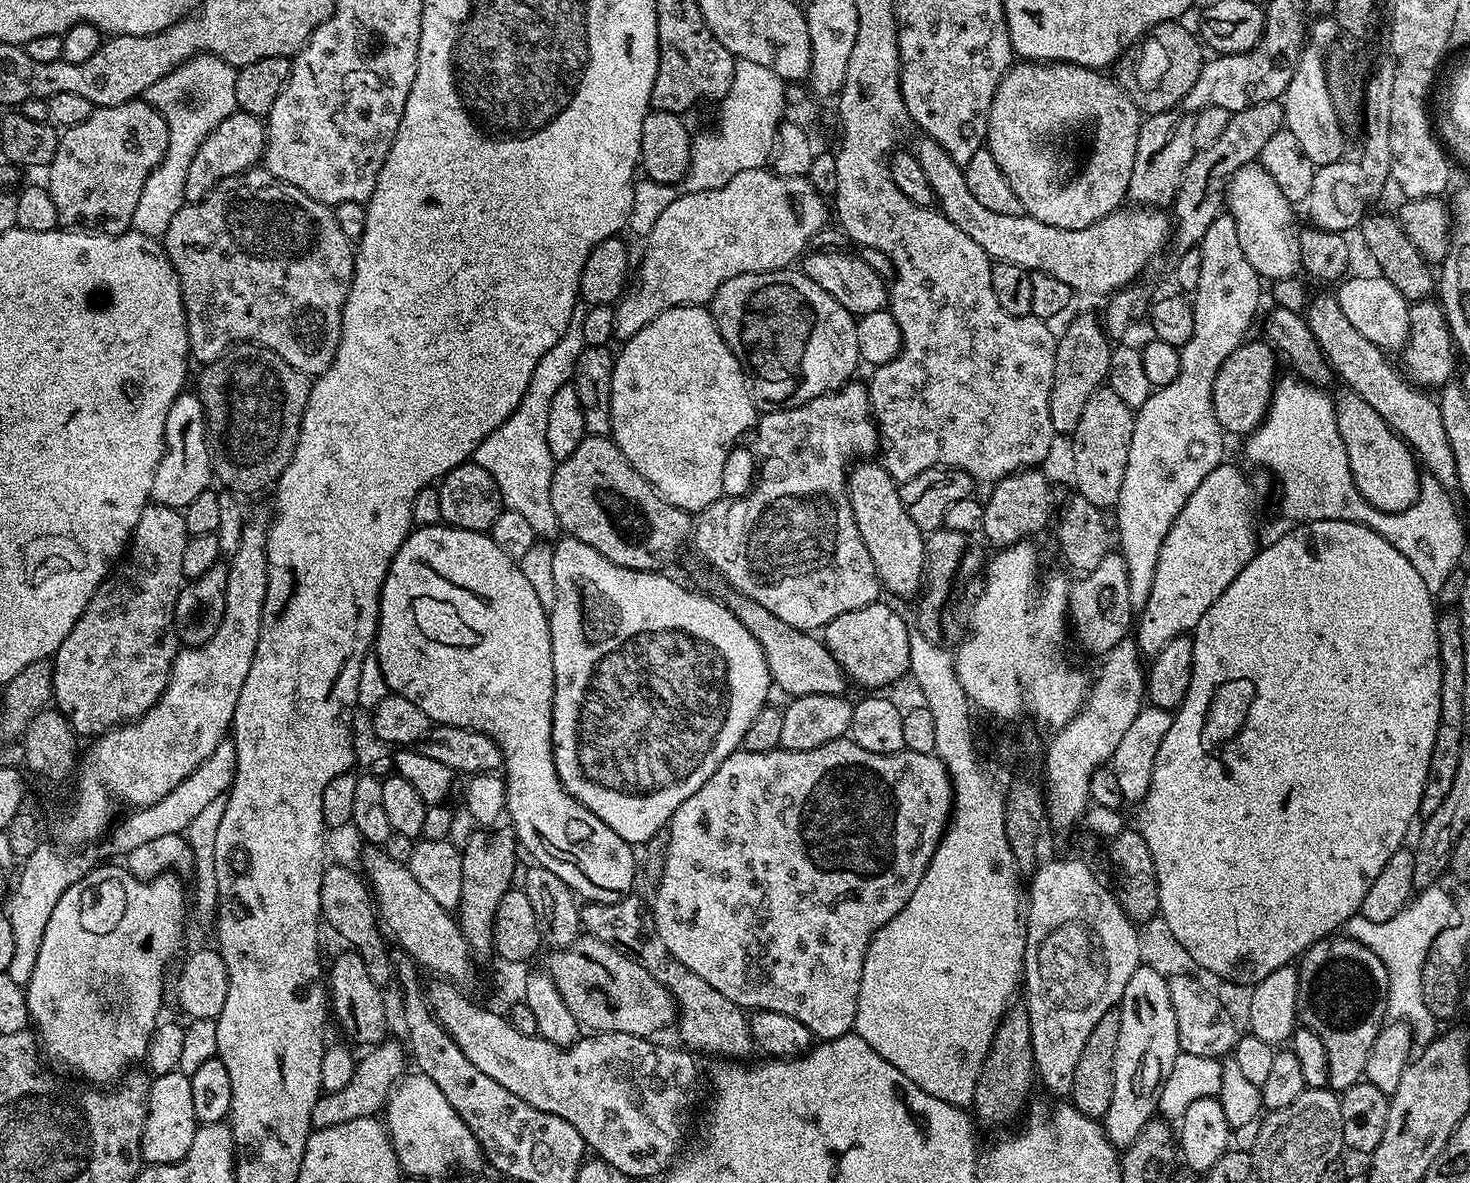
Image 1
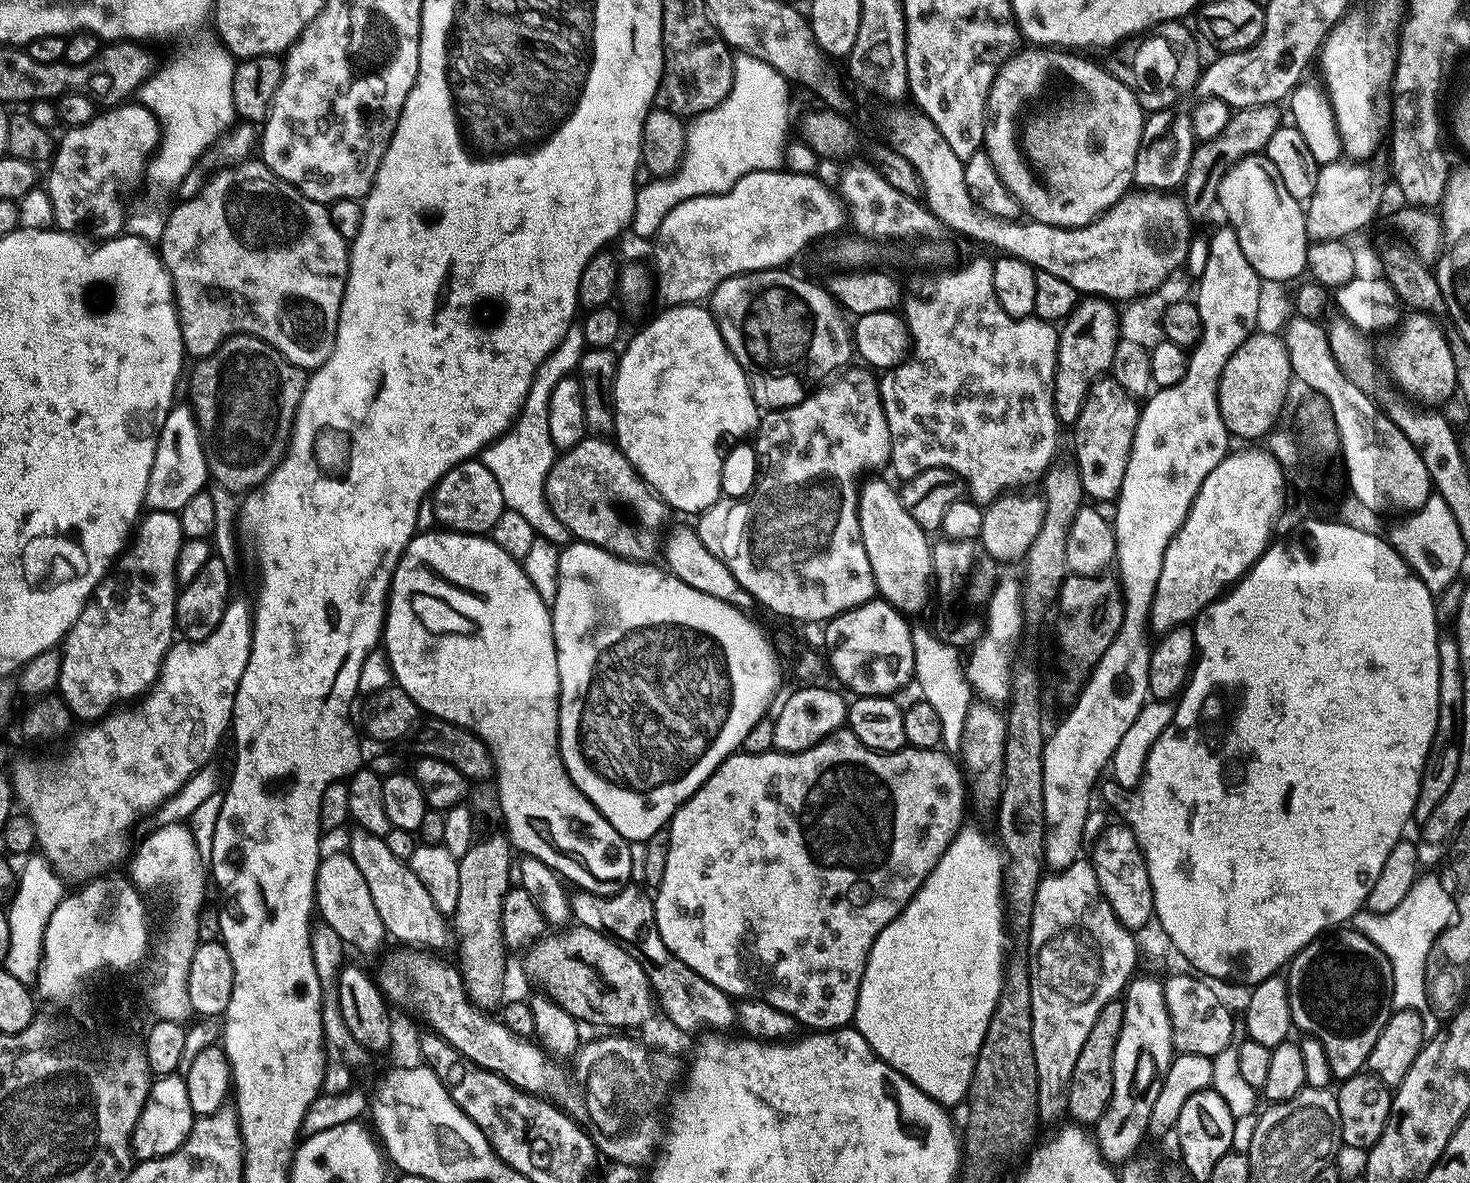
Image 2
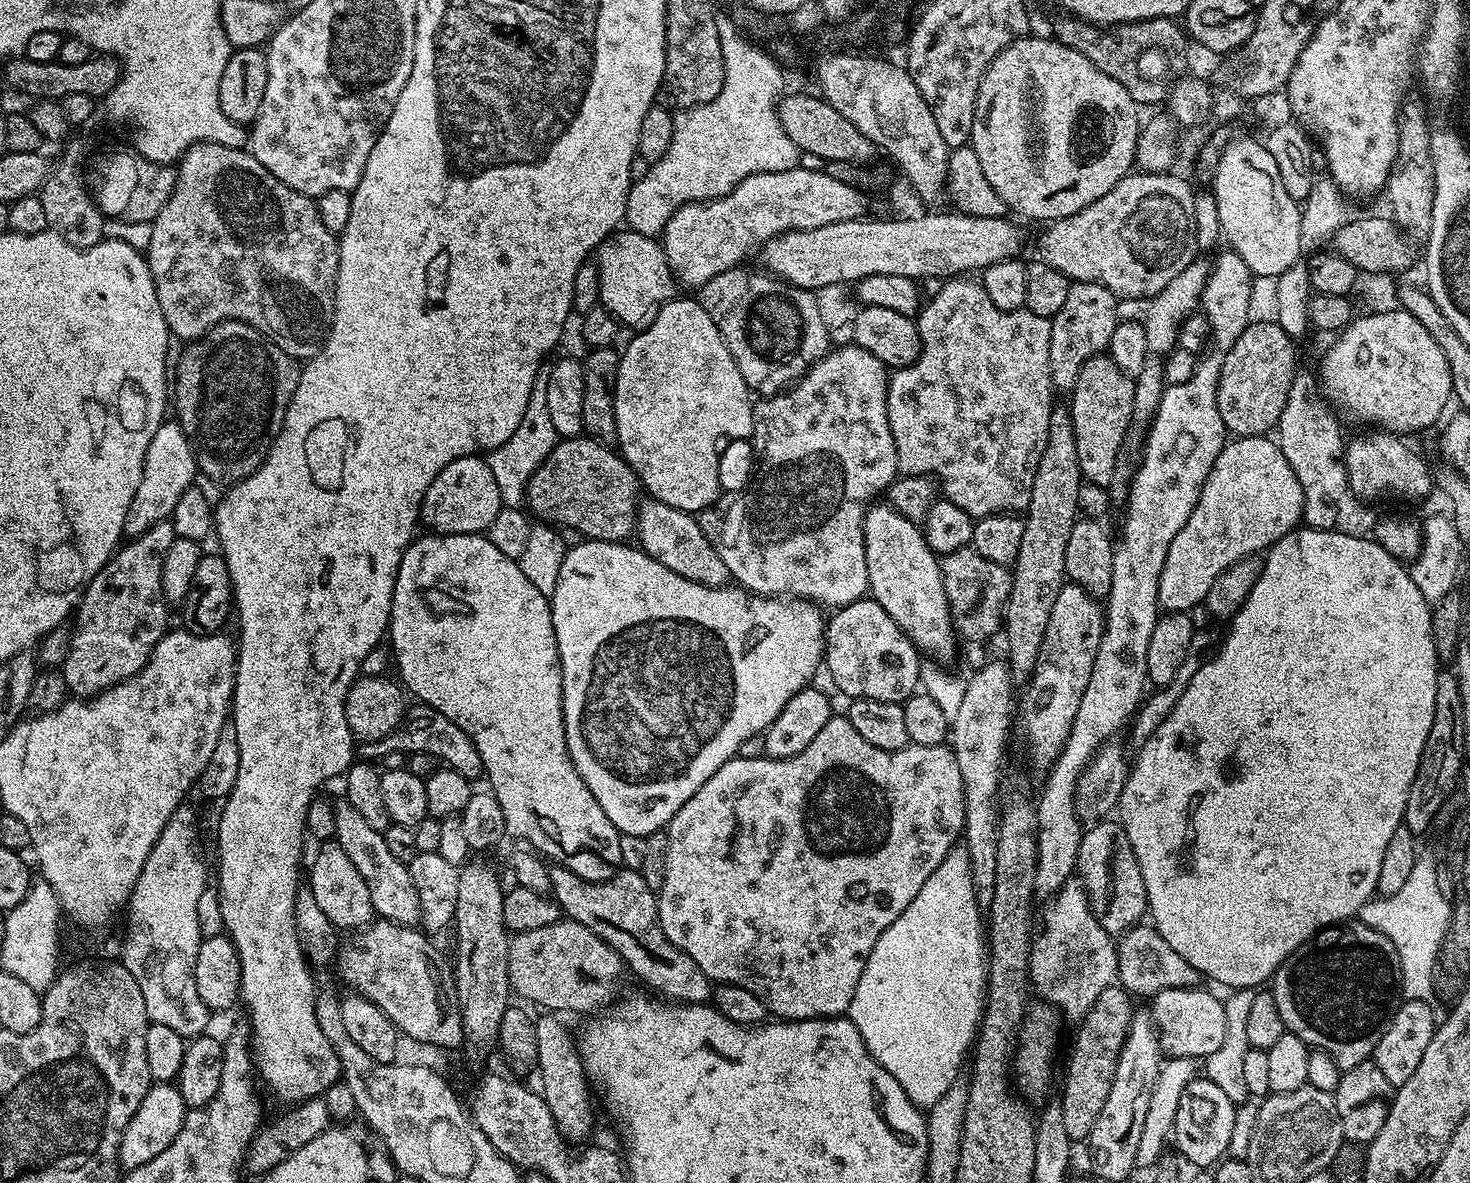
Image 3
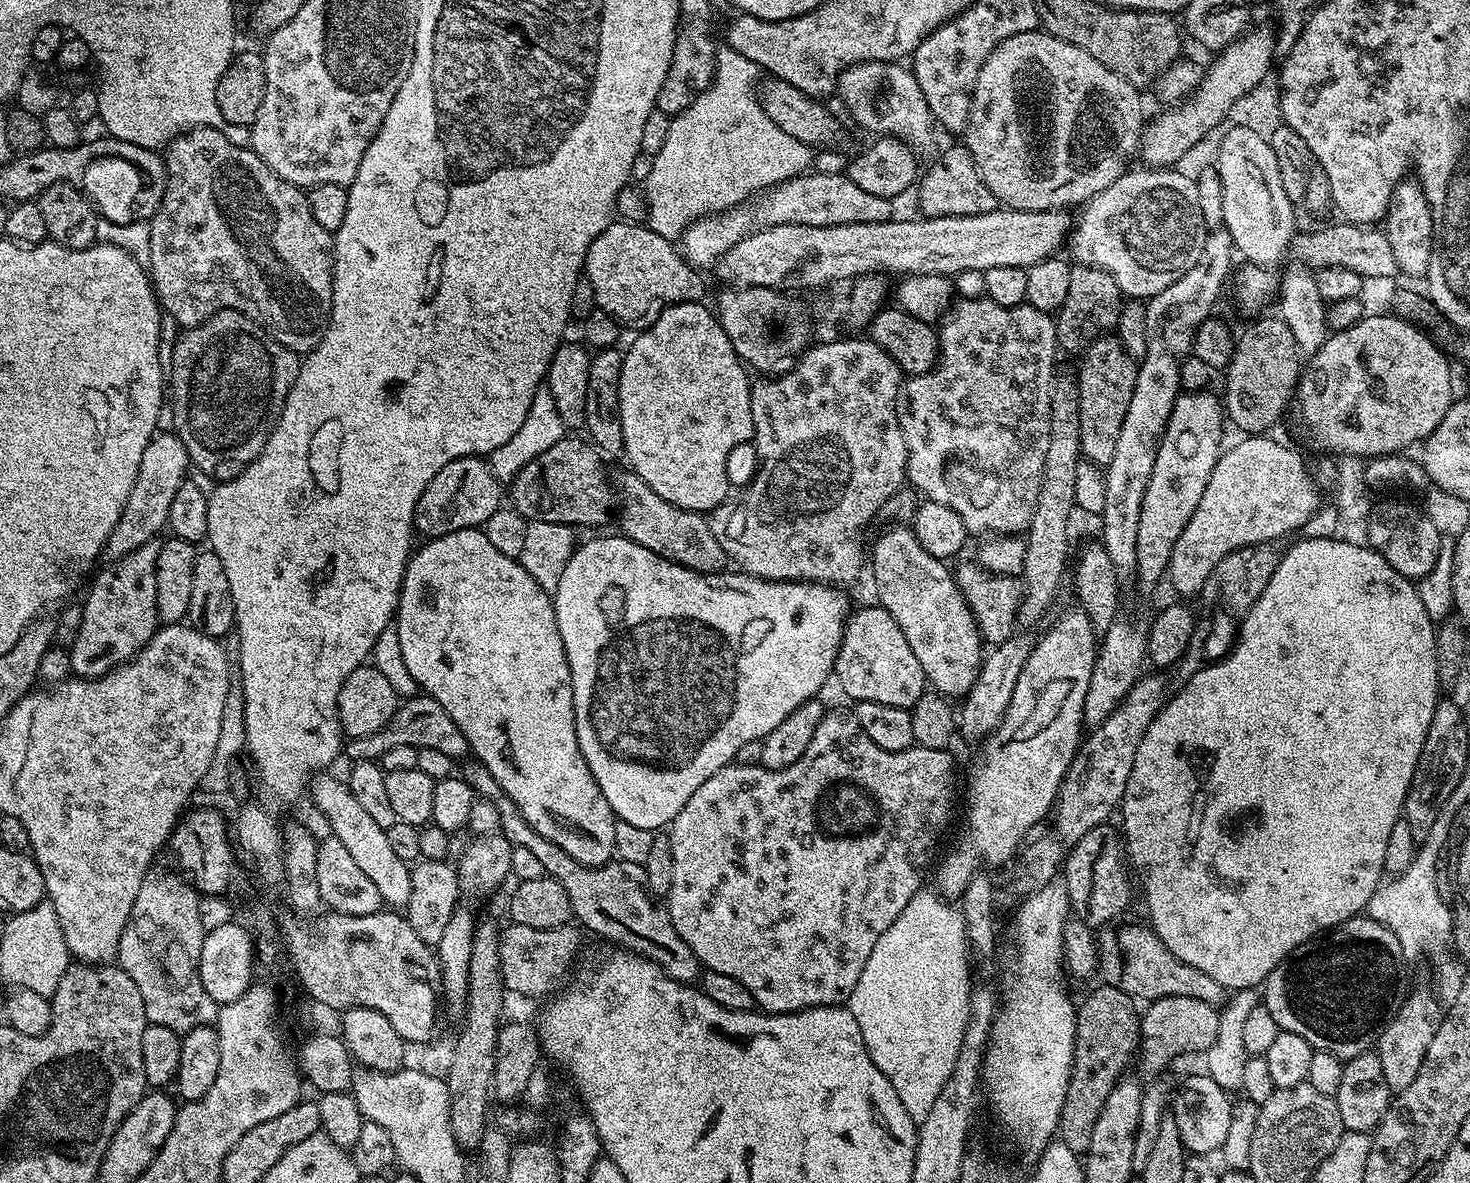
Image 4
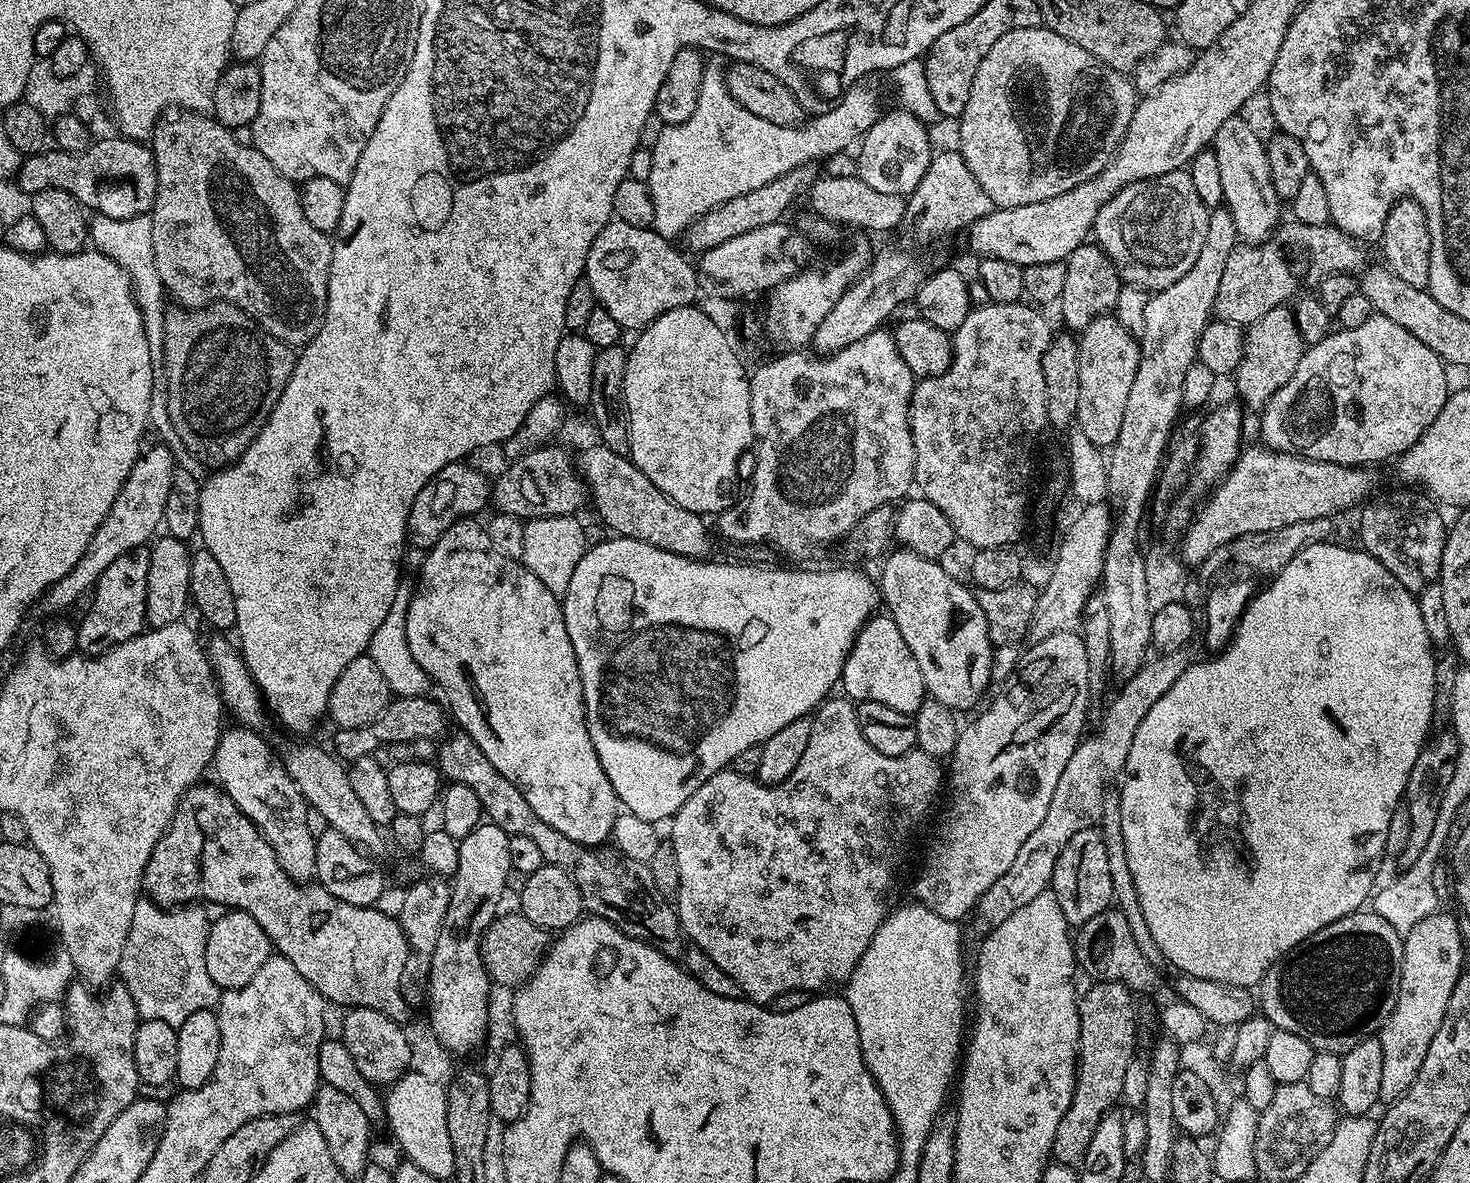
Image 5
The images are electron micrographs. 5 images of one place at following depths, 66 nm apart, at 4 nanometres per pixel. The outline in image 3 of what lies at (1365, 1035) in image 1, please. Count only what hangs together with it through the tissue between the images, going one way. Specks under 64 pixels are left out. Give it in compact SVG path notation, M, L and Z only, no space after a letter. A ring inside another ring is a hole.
M1341 922L1331 928L1322 929L1298 950L1294 950L1294 954L1290 954L1290 958L1286 958L1286 962L1282 962L1282 966L1273 974L1270 981L1270 991L1274 1002L1278 1005L1278 1014L1282 1014L1285 1029L1293 1032L1298 1038L1302 1038L1302 1042L1306 1042L1309 1049L1330 1054L1330 1058L1334 1058L1334 1062L1338 1062L1338 1066L1342 1070L1347 1070L1358 1066L1363 1060L1369 1059L1378 1046L1378 1038L1382 1038L1382 1034L1388 1029L1388 1022L1398 1007L1398 997L1402 992L1400 987L1400 959L1394 950L1394 942L1390 942L1390 938L1386 938L1386 934L1359 922Z

